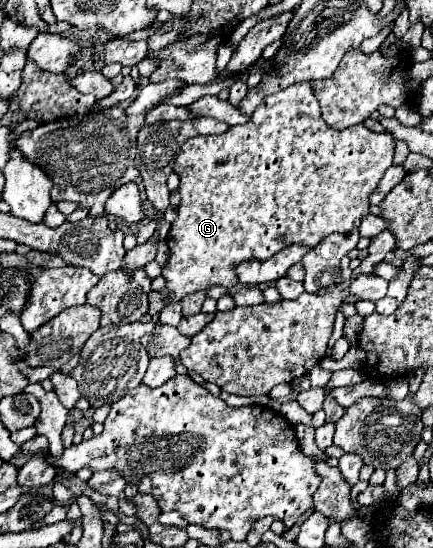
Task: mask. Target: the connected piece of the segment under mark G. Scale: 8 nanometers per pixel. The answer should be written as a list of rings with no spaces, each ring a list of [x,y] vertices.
[[[308,80],[304,82],[296,82],[268,98],[264,98],[264,102],[254,110],[254,114],[250,116],[250,120],[244,126],[230,126],[224,134],[210,134],[210,136],[194,136],[188,138],[182,146],[182,152],[176,158],[174,164],[174,172],[180,176],[180,196],[182,196],[182,204],[178,208],[178,216],[170,226],[168,232],[168,248],[170,248],[170,262],[168,266],[162,270],[162,276],[166,278],[166,288],[162,292],[150,292],[150,314],[160,312],[166,304],[174,302],[174,300],[182,300],[186,294],[196,292],[196,290],[206,290],[210,286],[222,284],[226,288],[234,286],[228,284],[230,276],[232,276],[232,266],[242,262],[242,260],[268,260],[270,256],[274,256],[276,252],[280,252],[282,248],[290,246],[290,244],[298,244],[298,246],[316,246],[320,240],[324,240],[328,234],[332,232],[342,232],[348,234],[354,224],[358,220],[362,220],[364,216],[370,214],[370,194],[376,190],[380,178],[384,176],[384,170],[388,166],[392,166],[392,156],[394,156],[394,140],[388,134],[376,134],[372,130],[368,130],[364,124],[360,126],[352,126],[346,130],[332,130],[320,114],[320,106],[316,96],[312,94],[312,84]]]

